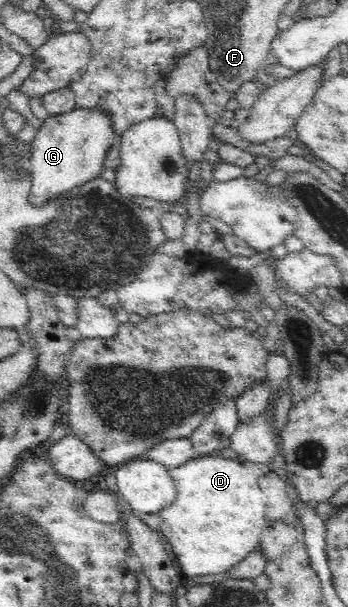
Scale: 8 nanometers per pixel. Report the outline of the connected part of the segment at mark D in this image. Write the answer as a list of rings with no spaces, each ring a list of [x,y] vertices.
[[[221,455],[194,457],[175,469],[168,470],[176,489],[176,498],[159,513],[159,532],[173,548],[185,580],[195,576],[229,572],[245,557],[257,551],[258,542],[267,523],[266,497],[258,484],[258,476],[248,465],[237,460],[227,460]]]

